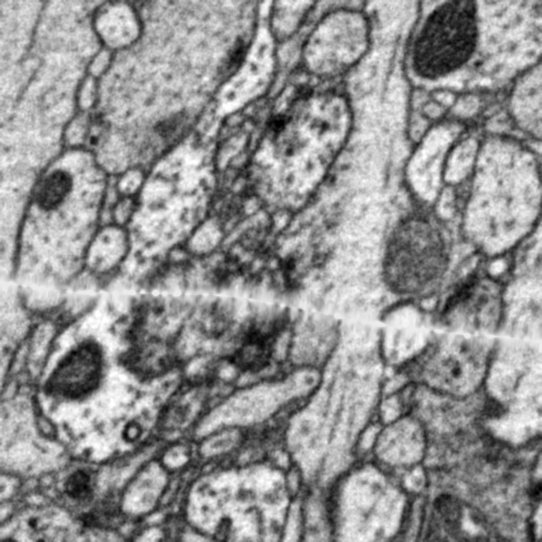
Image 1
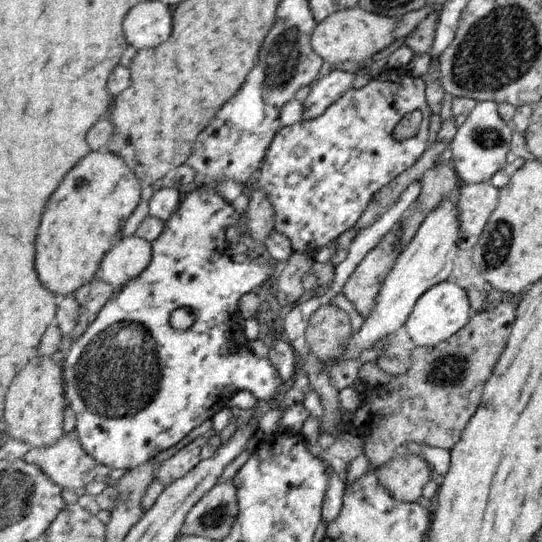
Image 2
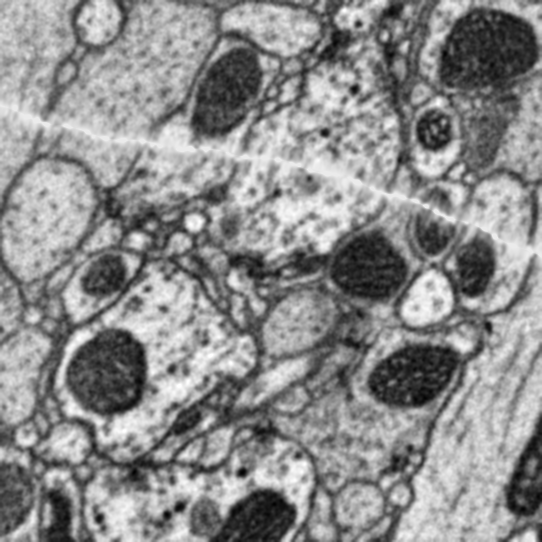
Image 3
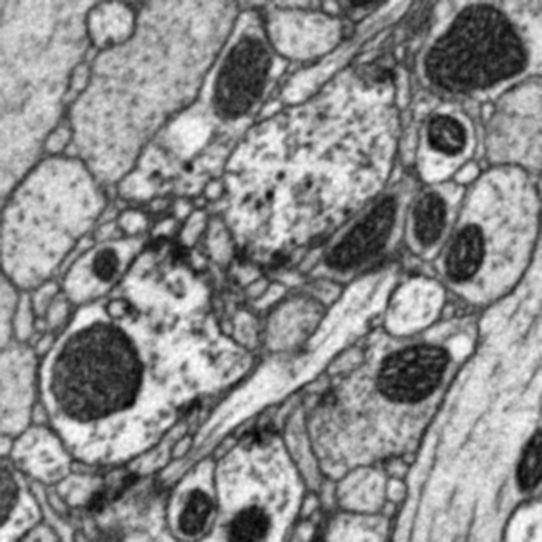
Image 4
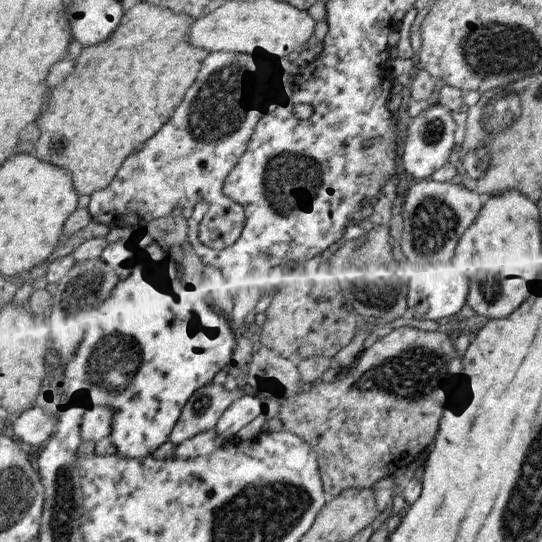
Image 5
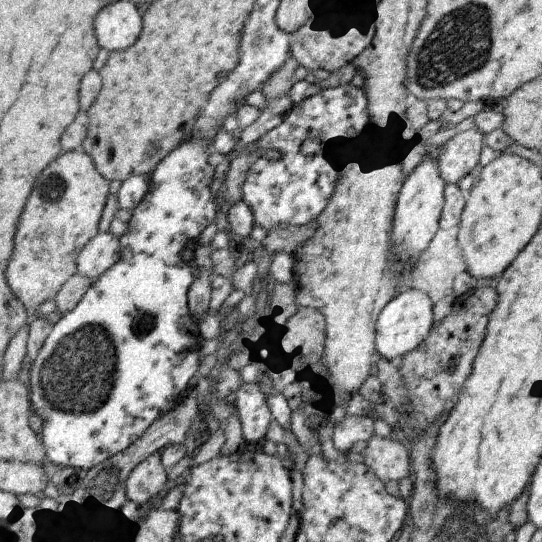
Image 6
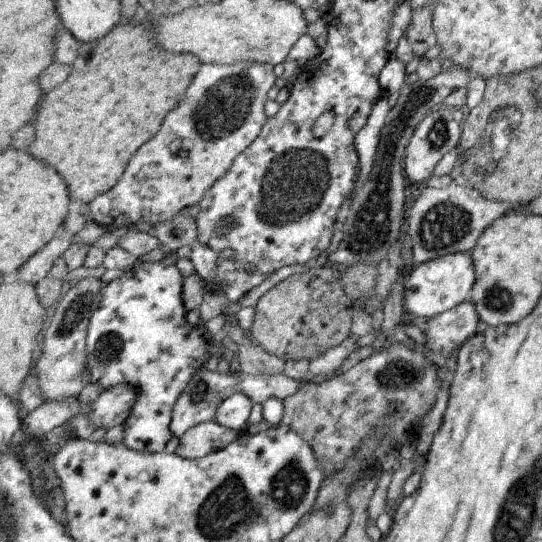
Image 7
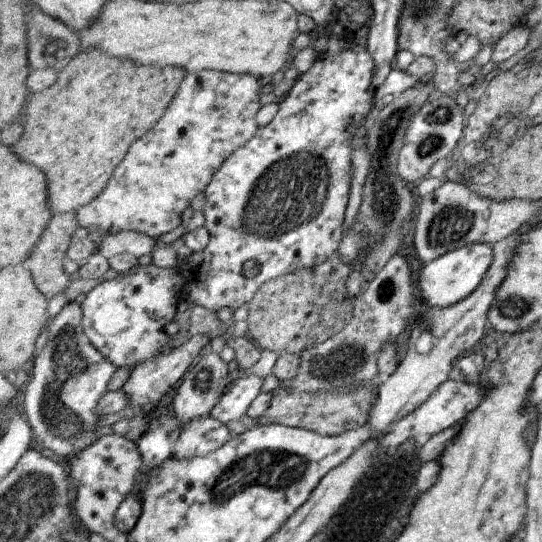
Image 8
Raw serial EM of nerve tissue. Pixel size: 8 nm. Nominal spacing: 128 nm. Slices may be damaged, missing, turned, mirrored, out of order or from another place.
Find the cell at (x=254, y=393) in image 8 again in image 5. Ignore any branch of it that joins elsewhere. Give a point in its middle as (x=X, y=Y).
(x=247, y=408)

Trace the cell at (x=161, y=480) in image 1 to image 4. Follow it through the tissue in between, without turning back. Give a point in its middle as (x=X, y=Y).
(x=161, y=456)

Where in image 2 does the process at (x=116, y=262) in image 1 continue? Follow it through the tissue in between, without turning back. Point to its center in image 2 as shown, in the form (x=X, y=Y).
(x=130, y=258)

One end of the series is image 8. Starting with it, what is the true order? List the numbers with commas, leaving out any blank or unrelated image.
8, 7, 5, 3, 4, 2, 6, 1

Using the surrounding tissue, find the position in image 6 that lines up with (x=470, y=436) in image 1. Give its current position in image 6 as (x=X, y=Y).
(x=464, y=435)

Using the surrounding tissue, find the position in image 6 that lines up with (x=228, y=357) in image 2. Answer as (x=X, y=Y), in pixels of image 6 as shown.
(x=196, y=358)

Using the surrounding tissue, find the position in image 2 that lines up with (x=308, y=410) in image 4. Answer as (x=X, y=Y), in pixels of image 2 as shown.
(x=340, y=409)

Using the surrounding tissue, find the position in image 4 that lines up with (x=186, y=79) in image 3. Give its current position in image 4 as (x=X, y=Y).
(x=190, y=80)

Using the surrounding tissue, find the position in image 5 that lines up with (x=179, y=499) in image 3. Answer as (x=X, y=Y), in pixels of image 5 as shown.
(x=180, y=497)

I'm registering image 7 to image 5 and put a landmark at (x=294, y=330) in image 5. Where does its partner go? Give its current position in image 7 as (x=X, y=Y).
(x=289, y=331)

